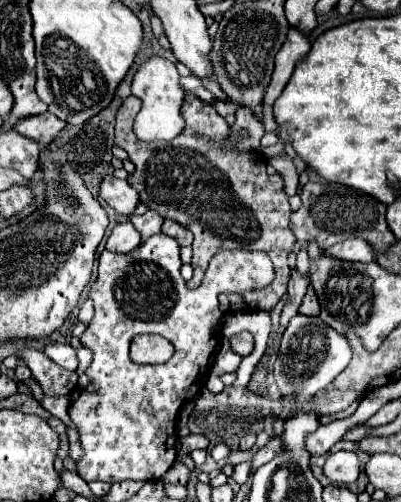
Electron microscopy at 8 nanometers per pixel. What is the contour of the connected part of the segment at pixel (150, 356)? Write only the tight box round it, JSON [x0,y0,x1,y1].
[130,334,174,364]

